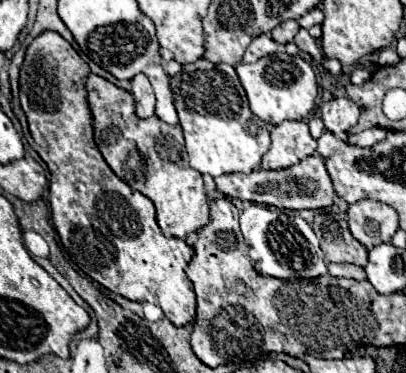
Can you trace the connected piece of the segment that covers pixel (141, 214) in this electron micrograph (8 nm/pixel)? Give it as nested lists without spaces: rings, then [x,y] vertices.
[[[57,32],[39,34],[27,48],[25,60],[21,64],[19,94],[21,106],[29,122],[31,136],[37,144],[37,154],[49,166],[49,204],[53,212],[53,224],[59,232],[61,244],[71,256],[71,260],[93,280],[111,292],[117,292],[135,302],[153,302],[165,316],[177,324],[185,326],[195,318],[195,292],[185,276],[185,266],[193,258],[193,248],[179,238],[167,238],[159,230],[155,220],[153,202],[141,192],[133,190],[127,182],[117,178],[117,174],[105,164],[95,140],[93,140],[93,120],[89,112],[85,80],[89,76],[89,64],[77,54],[77,50]]]

